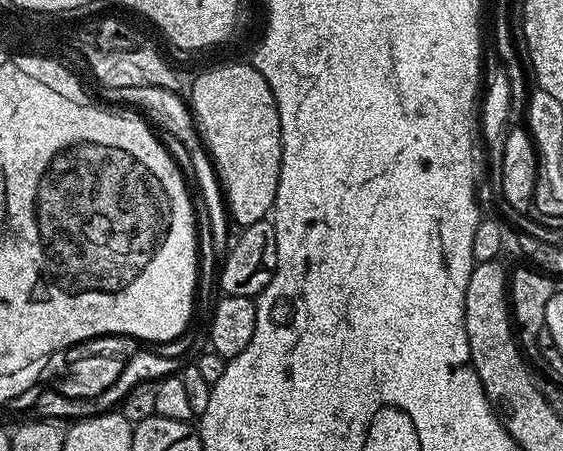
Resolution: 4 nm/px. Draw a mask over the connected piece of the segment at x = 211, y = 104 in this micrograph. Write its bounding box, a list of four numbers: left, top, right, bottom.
[191,62,281,226]

